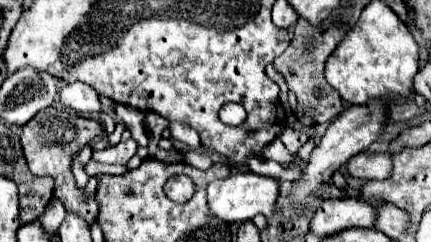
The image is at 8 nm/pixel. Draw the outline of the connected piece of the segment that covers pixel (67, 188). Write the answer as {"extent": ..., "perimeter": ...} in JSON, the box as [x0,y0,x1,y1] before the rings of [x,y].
{"extent":[22,108,102,222],"perimeter":[[[44,108],[44,112],[38,112],[24,128],[22,128],[22,148],[28,162],[28,168],[32,174],[48,174],[54,178],[54,196],[62,200],[64,208],[68,212],[80,214],[86,222],[96,222],[98,216],[98,202],[96,198],[84,198],[84,190],[76,186],[74,176],[70,172],[70,162],[74,154],[98,136],[102,136],[102,126],[98,120],[82,118],[72,110],[58,110],[58,108]]]}

